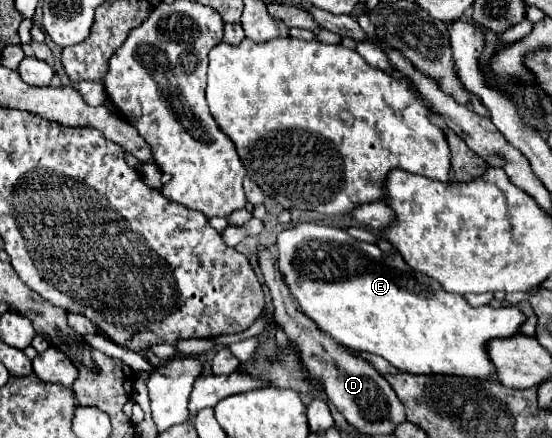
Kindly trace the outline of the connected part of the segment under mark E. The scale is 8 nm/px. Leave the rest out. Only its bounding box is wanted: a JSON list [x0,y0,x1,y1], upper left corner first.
[277,224,525,378]

